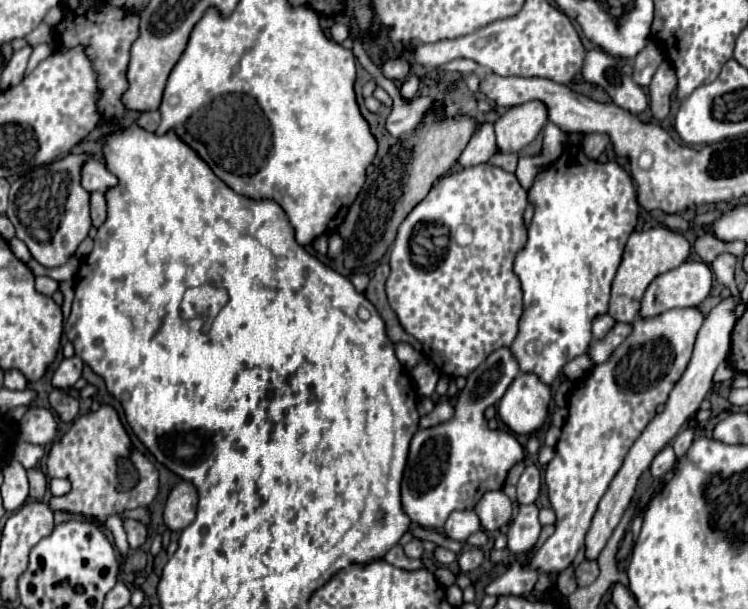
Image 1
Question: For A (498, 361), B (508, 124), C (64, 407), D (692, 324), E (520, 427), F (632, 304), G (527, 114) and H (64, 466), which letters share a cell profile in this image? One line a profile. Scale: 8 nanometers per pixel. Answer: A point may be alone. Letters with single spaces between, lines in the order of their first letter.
A
B G
C
D
E
F
H

